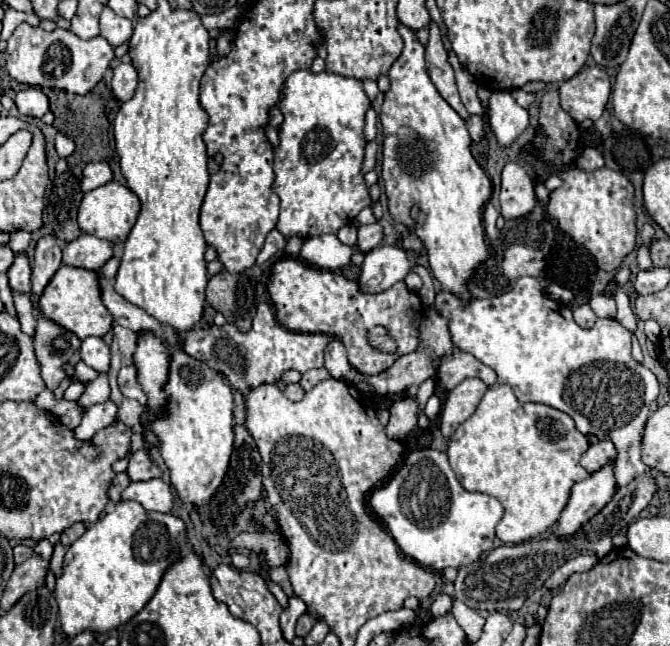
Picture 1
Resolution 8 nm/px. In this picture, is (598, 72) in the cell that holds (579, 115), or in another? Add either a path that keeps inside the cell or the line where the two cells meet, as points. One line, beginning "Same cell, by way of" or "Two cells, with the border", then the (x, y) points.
Same cell, by way of (590, 107), (598, 103), (584, 84)

